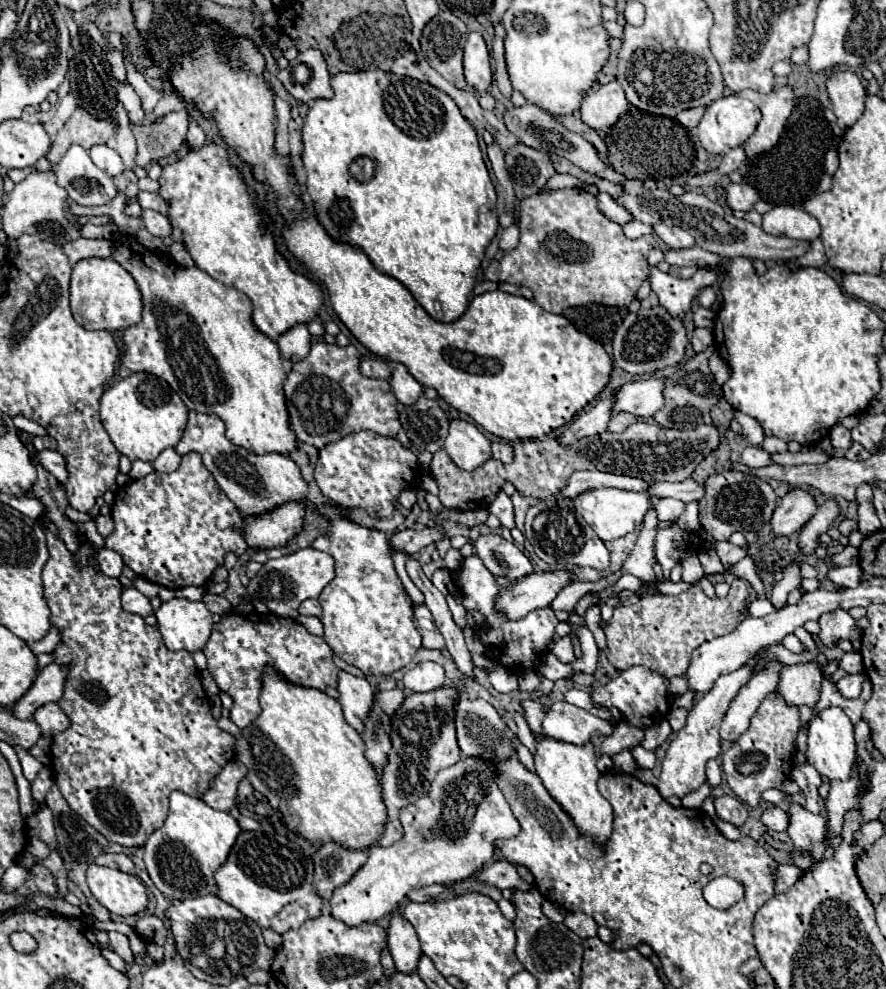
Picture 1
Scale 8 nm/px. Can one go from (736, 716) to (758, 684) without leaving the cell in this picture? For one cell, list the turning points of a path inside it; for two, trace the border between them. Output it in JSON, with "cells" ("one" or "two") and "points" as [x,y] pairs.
{"cells":"one","points":[[750,703]]}

